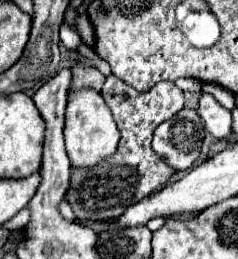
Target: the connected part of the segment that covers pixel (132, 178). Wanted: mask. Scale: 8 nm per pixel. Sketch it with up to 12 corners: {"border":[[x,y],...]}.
{"border":[[106,78],[122,138],[110,162],[72,174],[78,222],[114,218],[174,170],[154,130],[184,108],[174,82],[138,92]]}

